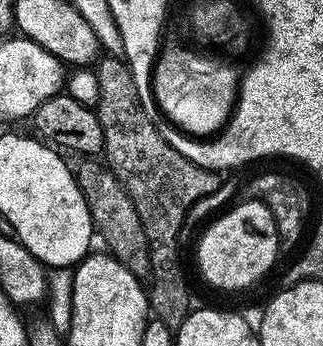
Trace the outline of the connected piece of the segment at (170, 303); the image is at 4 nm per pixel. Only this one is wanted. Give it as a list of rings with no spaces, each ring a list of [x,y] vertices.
[[[102,55],[96,61],[95,71],[99,84],[95,111],[103,130],[103,156],[108,167],[127,190],[131,202],[135,202],[139,222],[143,222],[143,230],[147,234],[149,307],[155,319],[163,322],[163,326],[176,330],[183,326],[191,311],[189,284],[181,269],[181,252],[177,249],[177,239],[181,236],[181,227],[184,226],[189,211],[200,200],[205,200],[212,192],[220,190],[222,173],[199,166],[191,162],[191,158],[183,158],[179,150],[163,142],[163,134],[159,134],[155,126],[151,126],[151,118],[147,118],[147,114],[143,114],[139,106],[131,72],[121,56]]]

